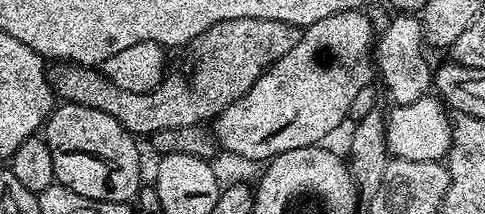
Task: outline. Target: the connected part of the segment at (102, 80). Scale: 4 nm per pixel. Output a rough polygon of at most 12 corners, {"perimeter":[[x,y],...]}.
{"perimeter":[[227,19],[150,93],[65,63],[62,102],[128,133],[212,122],[295,43],[279,19]]}

